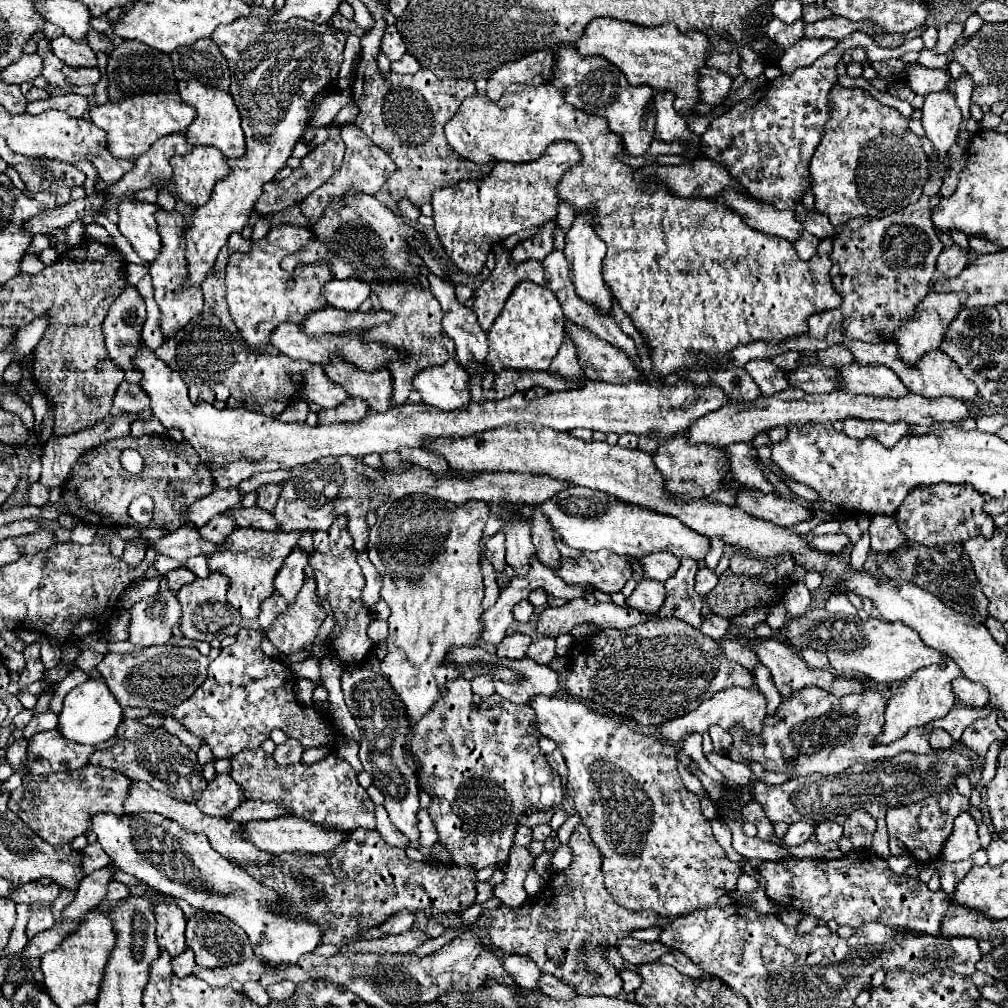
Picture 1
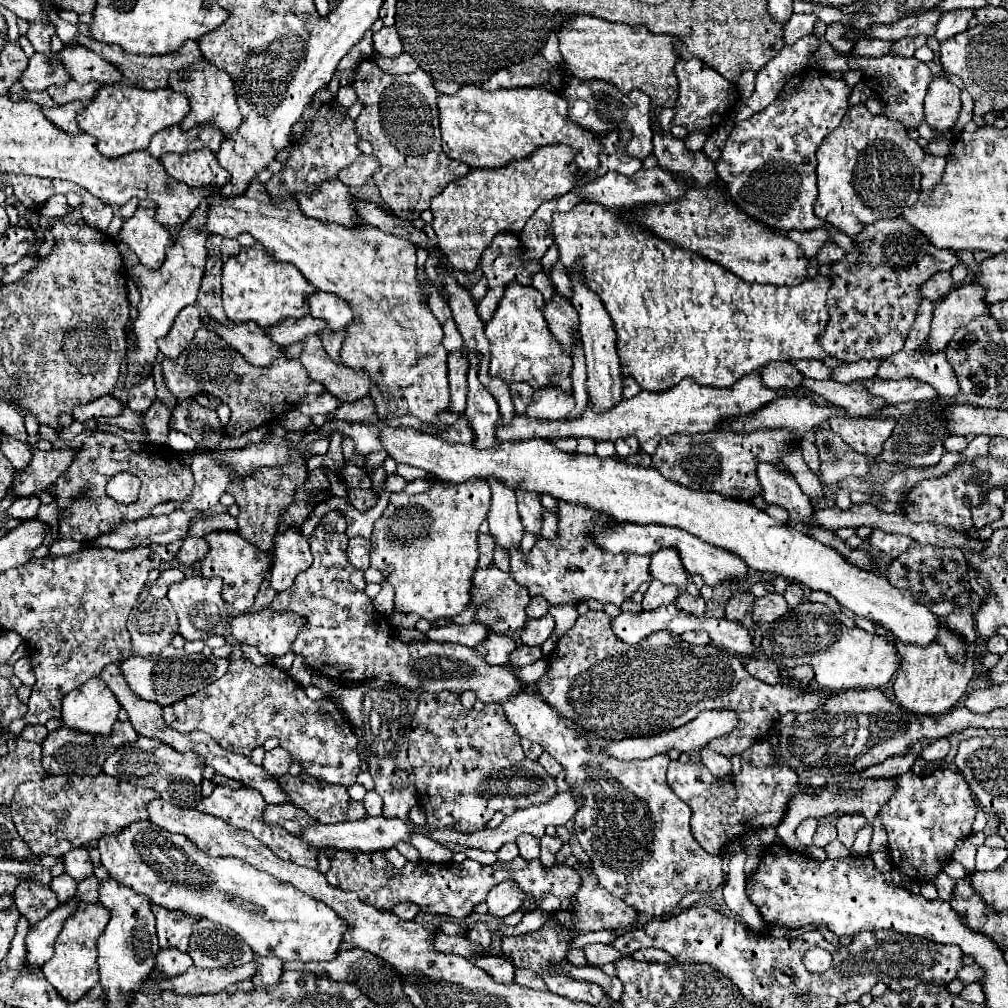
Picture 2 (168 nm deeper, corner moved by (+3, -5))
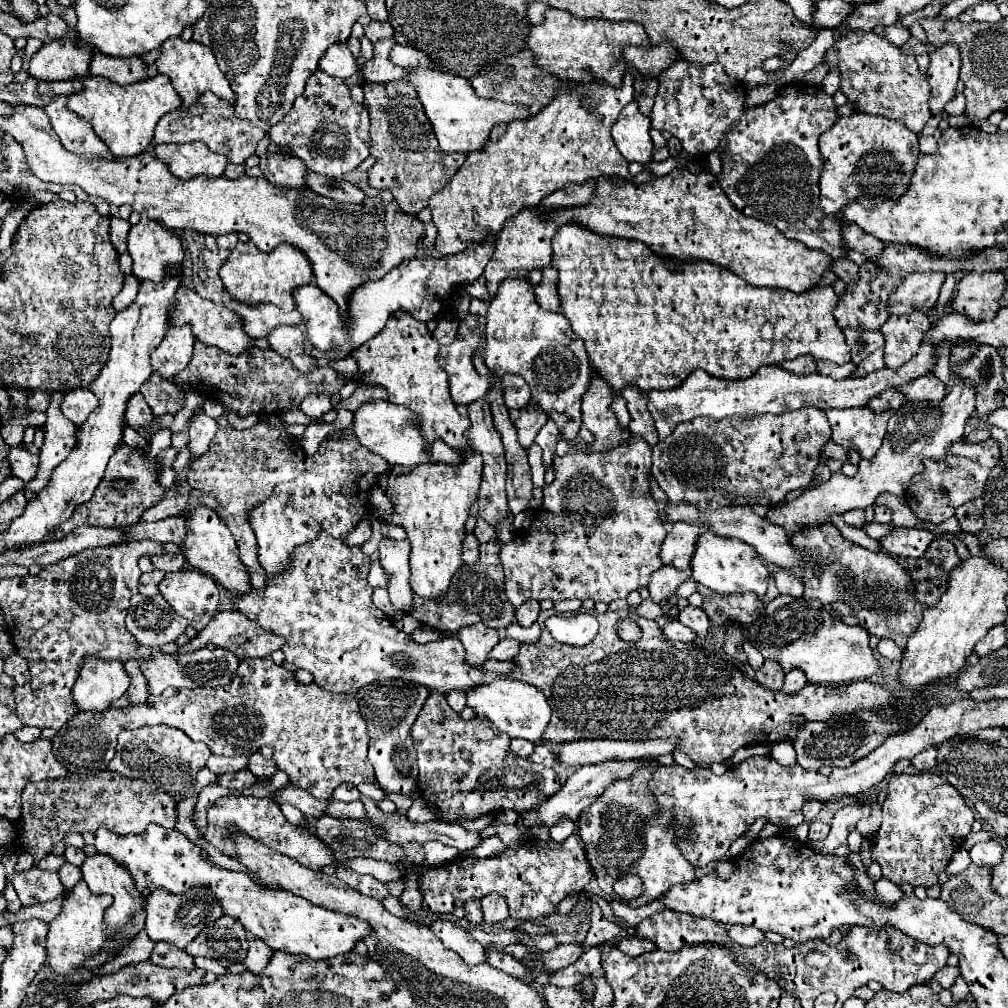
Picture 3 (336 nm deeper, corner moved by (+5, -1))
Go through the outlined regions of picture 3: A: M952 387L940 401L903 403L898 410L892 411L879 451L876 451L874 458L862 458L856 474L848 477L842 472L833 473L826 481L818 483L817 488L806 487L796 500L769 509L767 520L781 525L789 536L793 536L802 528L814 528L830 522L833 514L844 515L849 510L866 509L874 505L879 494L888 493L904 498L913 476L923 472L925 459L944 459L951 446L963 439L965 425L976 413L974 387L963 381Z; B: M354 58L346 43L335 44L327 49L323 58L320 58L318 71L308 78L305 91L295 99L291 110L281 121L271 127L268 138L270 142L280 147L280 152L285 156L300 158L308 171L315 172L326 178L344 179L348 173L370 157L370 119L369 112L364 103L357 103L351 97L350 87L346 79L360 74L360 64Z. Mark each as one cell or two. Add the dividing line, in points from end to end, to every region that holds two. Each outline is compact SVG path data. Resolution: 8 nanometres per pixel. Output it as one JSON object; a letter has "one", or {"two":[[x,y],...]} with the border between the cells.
{"A":"one","B":{"two":[[320,70],[335,78],[345,80]]}}

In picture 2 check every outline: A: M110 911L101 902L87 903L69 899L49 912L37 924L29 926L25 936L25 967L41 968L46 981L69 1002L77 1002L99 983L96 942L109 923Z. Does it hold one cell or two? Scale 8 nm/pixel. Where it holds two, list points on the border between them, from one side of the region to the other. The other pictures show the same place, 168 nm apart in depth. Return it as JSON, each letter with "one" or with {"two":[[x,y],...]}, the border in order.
{"A":{"two":[[80,901],[62,923],[60,932],[54,939],[52,955],[41,968]]}}

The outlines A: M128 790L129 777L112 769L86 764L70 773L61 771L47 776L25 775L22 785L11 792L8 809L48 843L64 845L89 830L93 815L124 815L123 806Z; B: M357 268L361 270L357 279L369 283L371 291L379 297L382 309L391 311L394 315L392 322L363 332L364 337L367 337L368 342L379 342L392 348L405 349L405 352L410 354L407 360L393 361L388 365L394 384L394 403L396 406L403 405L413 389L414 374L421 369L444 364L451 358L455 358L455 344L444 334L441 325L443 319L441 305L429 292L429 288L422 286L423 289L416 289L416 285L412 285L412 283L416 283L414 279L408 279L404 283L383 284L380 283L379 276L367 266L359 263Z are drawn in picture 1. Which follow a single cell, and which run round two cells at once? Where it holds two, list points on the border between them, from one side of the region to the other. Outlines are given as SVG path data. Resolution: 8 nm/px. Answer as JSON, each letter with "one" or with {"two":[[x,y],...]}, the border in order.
{"A":"one","B":"one"}

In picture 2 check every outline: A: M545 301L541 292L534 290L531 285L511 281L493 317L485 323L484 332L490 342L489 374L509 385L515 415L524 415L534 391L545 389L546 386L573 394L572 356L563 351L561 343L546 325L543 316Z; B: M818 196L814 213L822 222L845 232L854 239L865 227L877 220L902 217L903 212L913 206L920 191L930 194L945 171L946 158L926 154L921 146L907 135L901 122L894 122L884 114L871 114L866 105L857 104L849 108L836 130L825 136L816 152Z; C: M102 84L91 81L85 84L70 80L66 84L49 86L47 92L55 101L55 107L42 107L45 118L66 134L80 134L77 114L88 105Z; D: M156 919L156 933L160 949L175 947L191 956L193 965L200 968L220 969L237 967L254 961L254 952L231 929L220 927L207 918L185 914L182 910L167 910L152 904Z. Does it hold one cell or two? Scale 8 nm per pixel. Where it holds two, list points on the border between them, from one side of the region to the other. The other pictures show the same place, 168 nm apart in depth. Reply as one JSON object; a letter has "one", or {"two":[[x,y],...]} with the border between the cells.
{"A":{"two":[[509,385],[512,382],[523,381],[534,390]]},"B":{"two":[[925,153],[918,166],[920,190]]},"C":{"two":[[56,105],[73,100],[78,100],[83,105]]},"D":{"two":[[199,918],[194,923],[190,933],[187,942],[187,952]]}}

